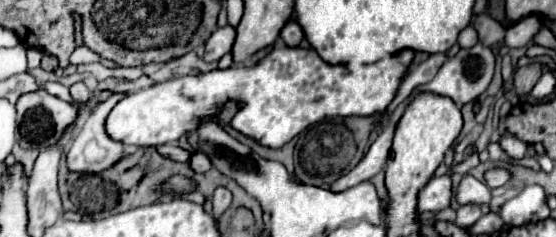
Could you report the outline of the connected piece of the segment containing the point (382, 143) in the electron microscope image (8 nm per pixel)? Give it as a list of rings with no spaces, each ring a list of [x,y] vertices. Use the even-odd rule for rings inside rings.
[[[399,106],[399,108],[387,118],[387,122],[383,124],[383,128],[381,128],[381,132],[379,132],[379,138],[373,142],[373,146],[369,148],[369,152],[365,154],[365,158],[363,158],[349,174],[345,174],[345,176],[341,176],[339,180],[335,180],[335,182],[329,186],[331,192],[343,192],[343,190],[347,190],[347,188],[353,188],[353,186],[357,186],[357,184],[369,180],[371,176],[375,176],[375,174],[383,168],[383,164],[385,164],[385,160],[387,160],[387,154],[389,154],[389,148],[391,148],[391,138],[393,138],[395,124],[399,122],[403,110],[405,110],[405,106]]]

